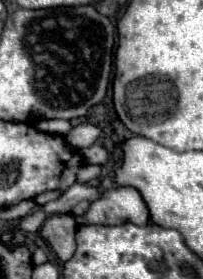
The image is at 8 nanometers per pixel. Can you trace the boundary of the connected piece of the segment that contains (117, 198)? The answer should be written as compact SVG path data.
M117 187L91 201L87 213L75 217L75 221L77 225L145 225L149 221L149 213L137 189Z

